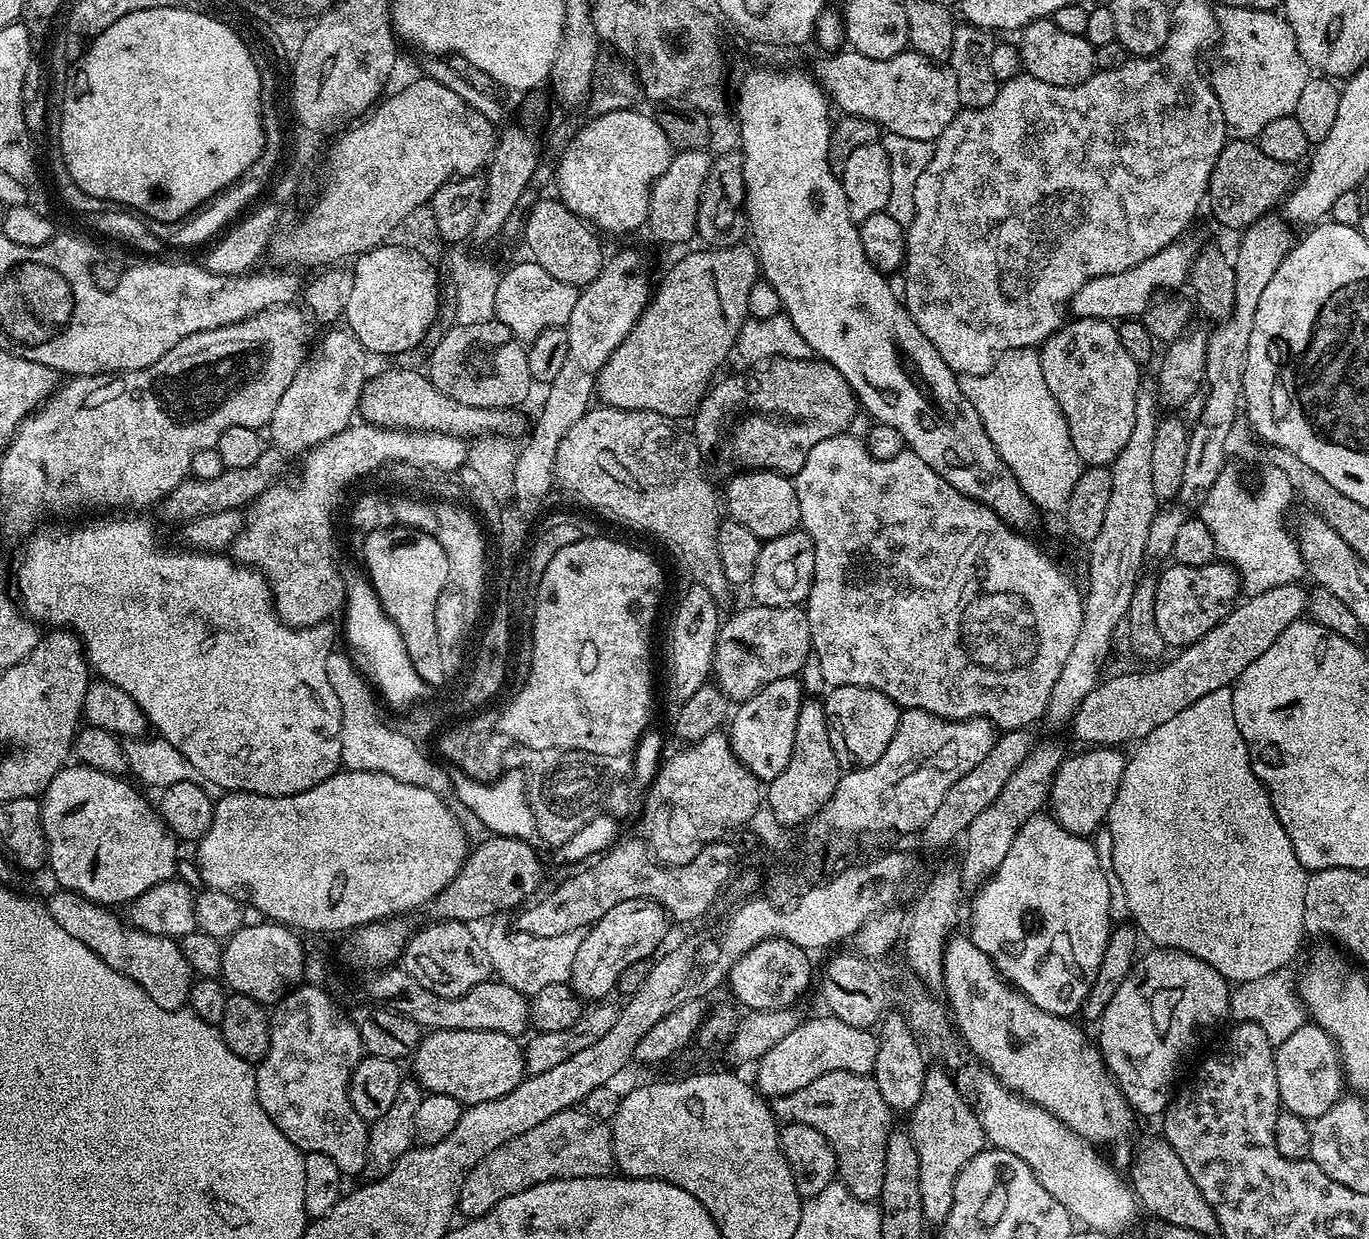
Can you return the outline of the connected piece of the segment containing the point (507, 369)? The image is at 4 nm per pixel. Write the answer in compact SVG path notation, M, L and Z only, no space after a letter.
M498 319L473 325L454 323L438 346L427 353L426 358L428 358L426 375L432 381L432 385L442 390L442 394L454 398L454 402L462 402L462 406L516 410L521 407L519 404L531 394L532 388L534 389L525 345L517 340L510 329Z

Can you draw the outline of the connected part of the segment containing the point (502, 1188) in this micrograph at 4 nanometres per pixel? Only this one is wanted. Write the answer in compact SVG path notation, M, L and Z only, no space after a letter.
M583 1110L559 1112L546 1118L546 1122L538 1122L534 1130L526 1130L526 1134L498 1146L498 1150L494 1150L481 1164L474 1166L472 1173L460 1185L458 1212L464 1218L484 1216L499 1200L520 1188L528 1187L529 1184L540 1184L543 1180L562 1176L595 1176L601 1170L611 1169L613 1164L612 1129L605 1121Z

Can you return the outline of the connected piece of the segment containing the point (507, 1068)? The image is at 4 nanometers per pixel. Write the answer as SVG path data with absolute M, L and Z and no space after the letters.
M465 1028L428 1030L421 1035L420 1042L410 1057L412 1072L416 1075L417 1082L425 1088L423 1090L425 1093L433 1096L449 1096L462 1106L486 1102L505 1096L517 1077L521 1075L519 1072L522 1072L522 1068L518 1063L518 1057L522 1048L516 1044L519 1044L517 1037L497 1032Z

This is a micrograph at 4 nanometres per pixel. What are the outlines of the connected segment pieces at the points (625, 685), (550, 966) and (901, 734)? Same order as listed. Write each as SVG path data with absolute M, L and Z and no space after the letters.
M586 534L582 543L564 548L564 552L560 552L556 560L552 560L552 568L548 568L548 576L544 576L544 588L540 588L540 612L536 612L536 664L532 664L532 680L528 680L528 688L520 692L520 697L513 705L513 712L508 712L506 722L500 728L502 734L509 738L516 735L517 738L523 738L525 744L536 744L536 748L568 744L568 748L585 748L606 758L627 757L649 727L648 719L652 716L652 623L660 608L660 587L663 584L664 576L660 573L655 558L632 544L611 540L608 536Z
M569 930L557 936L532 936L529 932L513 931L492 932L486 936L488 961L492 963L492 972L503 983L514 986L522 993L535 994L551 984L565 983L571 977L580 945L579 931Z
M927 708L903 709L900 713L898 730L894 730L894 738L890 738L890 746L886 746L886 754L882 754L882 758L878 758L878 762L874 762L870 766L854 768L841 775L836 793L832 796L831 811L836 811L835 815L843 818L850 825L860 823L864 821L866 814L872 814L876 810L877 799L881 793L884 793L886 788L892 787L892 784L904 776L905 772L911 772L920 760L950 760L950 764L952 764L950 774L953 777L961 776L974 770L974 766L978 766L978 762L982 762L982 758L986 758L986 754L990 754L997 739L997 729L984 718L969 718L963 722L946 722L943 715Z

